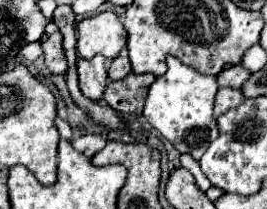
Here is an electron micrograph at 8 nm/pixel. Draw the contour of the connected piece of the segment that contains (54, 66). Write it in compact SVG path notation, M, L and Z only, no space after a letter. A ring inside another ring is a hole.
M60 33L50 35L46 41L42 41L42 49L46 57L46 67L54 75L64 75L68 71L68 61L66 61L64 47L62 47L62 35Z

